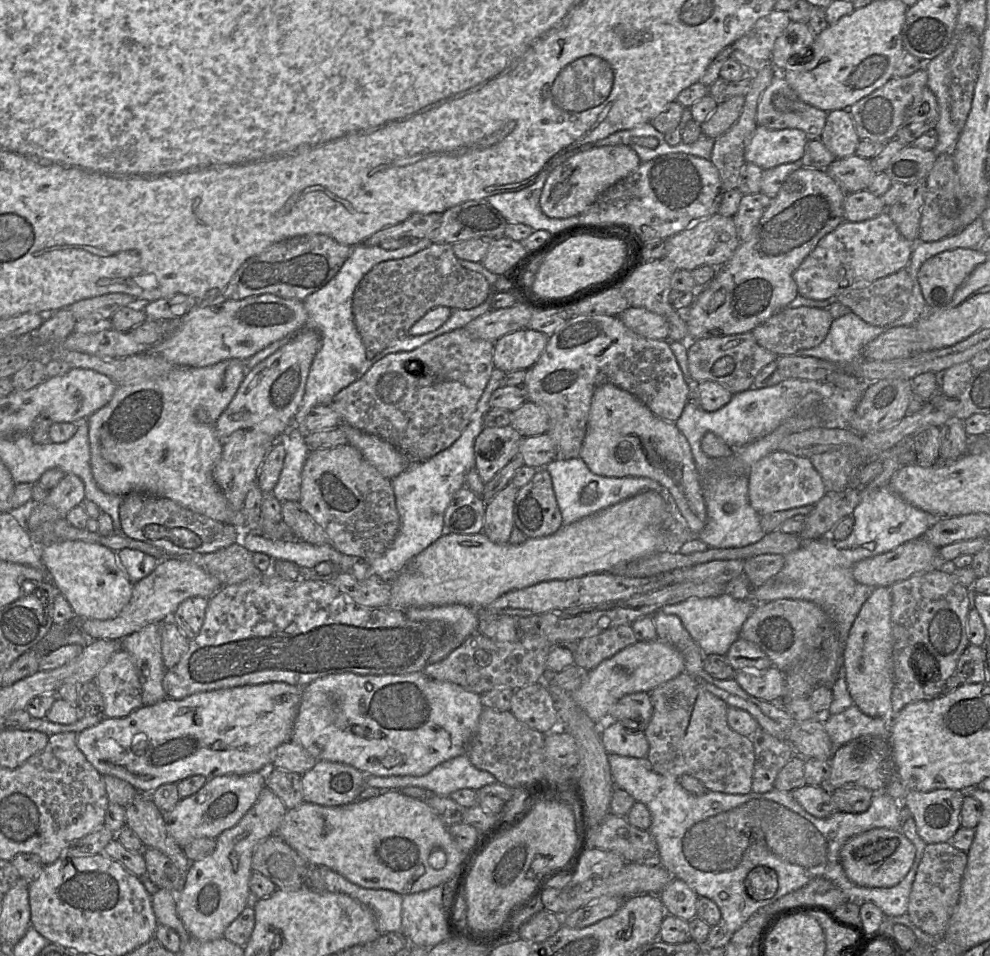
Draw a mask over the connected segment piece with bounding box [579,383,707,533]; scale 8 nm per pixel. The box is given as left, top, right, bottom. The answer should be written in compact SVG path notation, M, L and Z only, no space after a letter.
M612 383L596 387L579 456L598 475L647 477L658 482L675 502L679 517L690 531L700 533L705 527L707 512L702 481L687 439L675 423L654 415L630 392Z

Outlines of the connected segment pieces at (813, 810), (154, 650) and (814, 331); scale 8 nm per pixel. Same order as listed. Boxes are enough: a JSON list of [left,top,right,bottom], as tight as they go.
[[791,785,838,818],[120,624,167,706],[752,306,833,357]]

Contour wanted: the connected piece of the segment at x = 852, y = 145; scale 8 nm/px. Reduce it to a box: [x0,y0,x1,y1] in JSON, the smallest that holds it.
[820,109,860,159]

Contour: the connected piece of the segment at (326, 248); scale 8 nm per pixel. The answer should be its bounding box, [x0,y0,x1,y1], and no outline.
[221,234,350,301]

